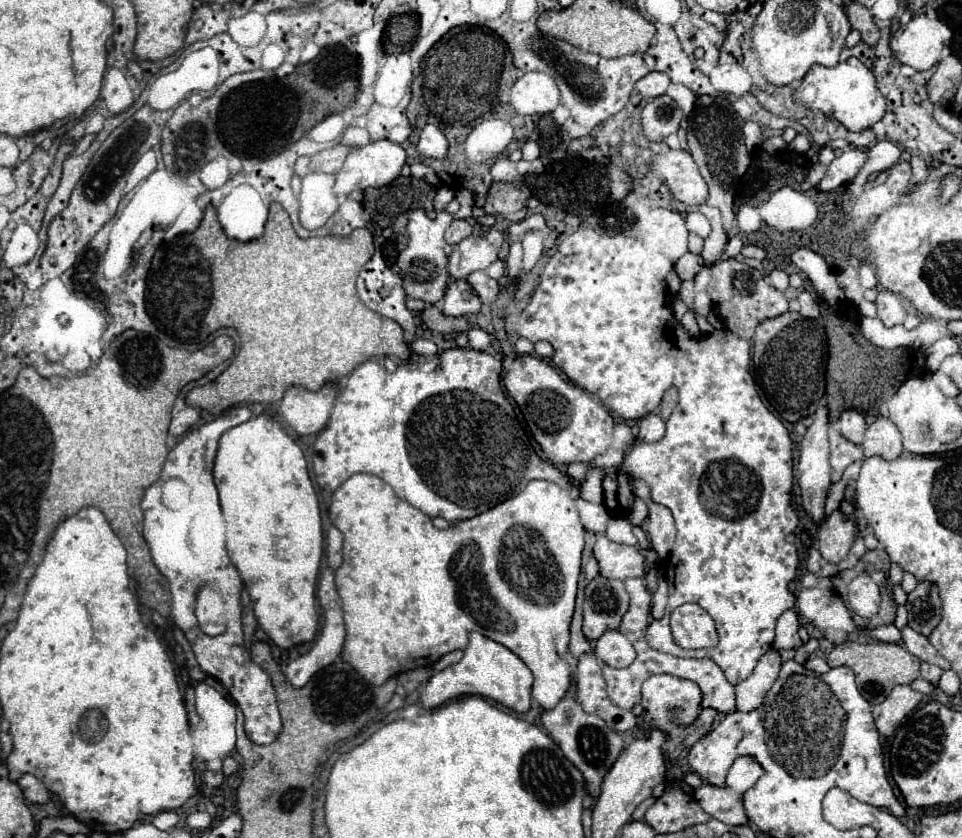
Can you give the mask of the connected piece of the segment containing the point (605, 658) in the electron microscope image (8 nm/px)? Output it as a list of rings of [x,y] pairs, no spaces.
[[[610,630],[598,638],[598,658],[612,668],[626,668],[634,662],[636,650],[620,630]]]

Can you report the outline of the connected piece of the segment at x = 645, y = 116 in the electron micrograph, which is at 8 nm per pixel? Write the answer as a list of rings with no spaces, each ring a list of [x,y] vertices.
[[[666,94],[652,98],[642,110],[642,128],[652,142],[660,142],[670,134],[676,134],[680,128],[680,120],[680,106]]]

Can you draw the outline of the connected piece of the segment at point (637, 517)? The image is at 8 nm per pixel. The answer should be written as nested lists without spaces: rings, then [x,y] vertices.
[[[636,496],[634,498],[634,508],[630,512],[630,524],[642,524],[646,520],[646,516],[648,516],[648,506],[644,504],[642,498]]]

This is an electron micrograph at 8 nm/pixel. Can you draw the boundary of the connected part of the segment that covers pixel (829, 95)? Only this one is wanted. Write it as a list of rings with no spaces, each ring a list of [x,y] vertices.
[[[848,58],[846,62],[840,62],[832,68],[816,64],[794,86],[794,100],[796,104],[802,104],[806,108],[824,112],[830,118],[834,116],[838,122],[842,122],[848,130],[854,130],[854,132],[872,128],[878,120],[882,120],[886,112],[886,100],[876,86],[874,72],[866,68],[858,58]]]

